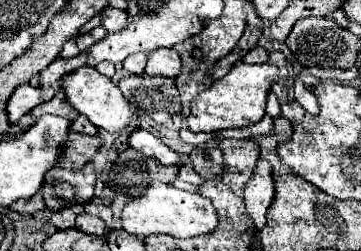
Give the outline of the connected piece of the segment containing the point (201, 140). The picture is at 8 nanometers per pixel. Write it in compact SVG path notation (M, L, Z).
M188 128L180 130L180 138L182 138L184 142L192 144L192 146L202 146L202 144L208 144L208 142L212 142L212 140L214 140L214 136L212 136L212 134L196 134L196 132L188 130Z

